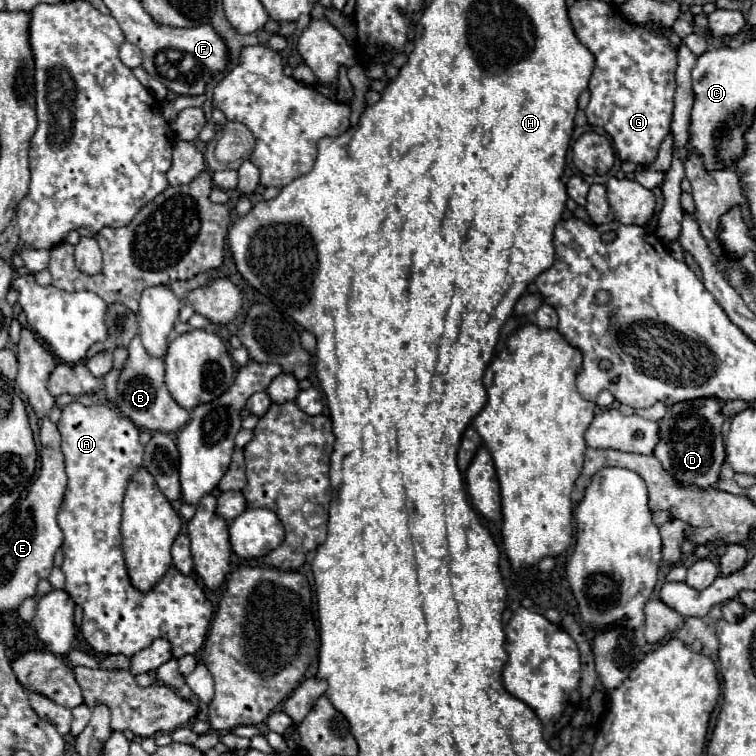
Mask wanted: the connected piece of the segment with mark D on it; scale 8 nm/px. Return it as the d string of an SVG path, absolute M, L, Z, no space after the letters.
M715 397L673 403L671 407L667 407L665 417L659 421L661 439L653 455L661 461L665 471L669 471L673 479L677 479L677 483L689 483L689 487L715 487L719 481L721 465L725 463L723 425L727 421L727 415L733 417L747 407L749 403L739 399L723 403Z

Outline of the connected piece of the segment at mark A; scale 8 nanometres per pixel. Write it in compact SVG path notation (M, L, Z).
M71 403L63 407L63 415L57 427L61 433L61 449L65 455L65 467L69 477L65 501L57 515L57 523L65 535L65 541L61 545L65 553L61 571L65 573L65 591L83 609L81 633L85 641L101 655L131 657L137 651L149 647L155 639L167 639L171 643L171 653L175 659L181 659L183 655L195 655L205 643L205 635L213 617L213 605L207 599L205 589L195 577L183 575L181 571L177 571L177 567L171 565L165 579L155 583L149 591L139 591L131 583L121 549L121 503L125 487L129 477L143 463L143 445L139 443L139 429L131 419L119 415L117 407L85 407L81 403Z

